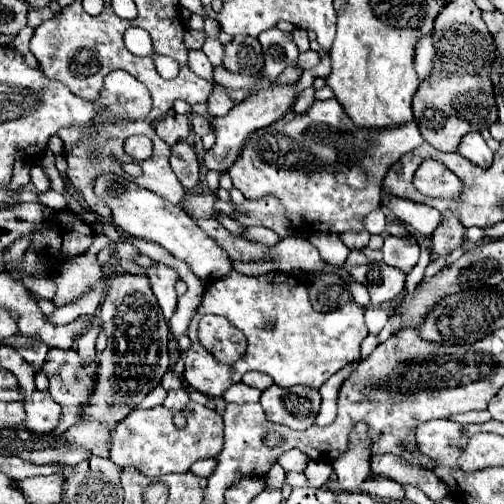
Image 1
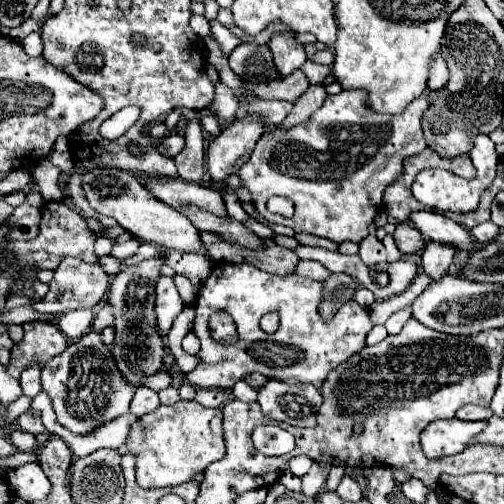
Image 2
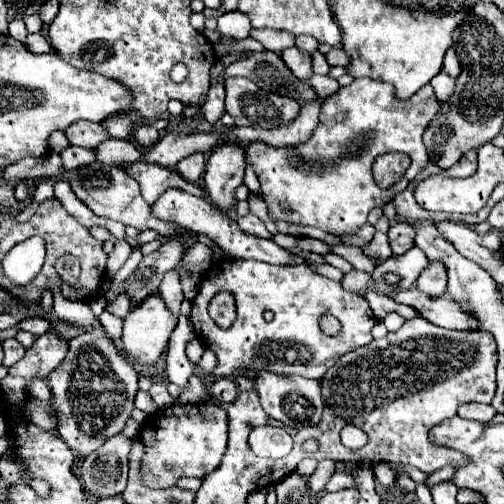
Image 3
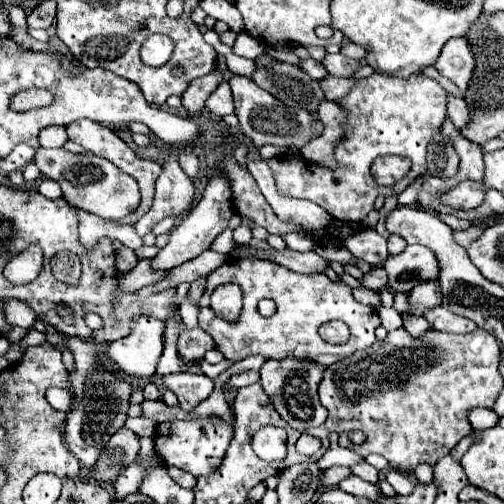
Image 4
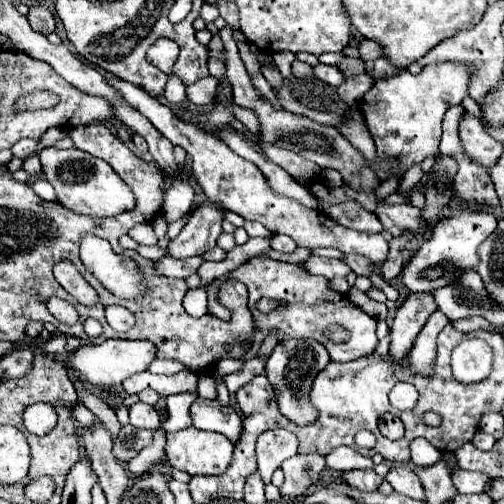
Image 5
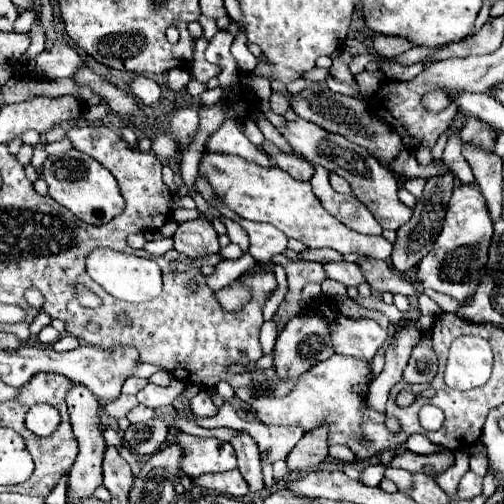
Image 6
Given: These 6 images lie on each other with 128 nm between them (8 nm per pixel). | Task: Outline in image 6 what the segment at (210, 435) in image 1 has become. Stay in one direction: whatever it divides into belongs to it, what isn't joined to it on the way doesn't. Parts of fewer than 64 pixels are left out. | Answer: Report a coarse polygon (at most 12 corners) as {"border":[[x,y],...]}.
{"border":[[180,432],[180,468],[190,478],[236,468],[230,442]]}

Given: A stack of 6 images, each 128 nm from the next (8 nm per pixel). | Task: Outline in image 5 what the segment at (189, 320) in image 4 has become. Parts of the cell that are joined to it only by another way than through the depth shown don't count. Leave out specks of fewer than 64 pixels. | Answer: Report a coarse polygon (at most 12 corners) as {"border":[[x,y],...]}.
{"border":[[188,290],[184,308],[194,318],[206,314],[206,290]]}

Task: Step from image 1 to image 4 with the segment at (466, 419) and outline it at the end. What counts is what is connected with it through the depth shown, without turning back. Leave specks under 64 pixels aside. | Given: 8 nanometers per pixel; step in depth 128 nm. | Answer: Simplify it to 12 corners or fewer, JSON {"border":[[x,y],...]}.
{"border":[[474,408],[468,422],[474,430],[496,426],[498,416],[490,408]]}

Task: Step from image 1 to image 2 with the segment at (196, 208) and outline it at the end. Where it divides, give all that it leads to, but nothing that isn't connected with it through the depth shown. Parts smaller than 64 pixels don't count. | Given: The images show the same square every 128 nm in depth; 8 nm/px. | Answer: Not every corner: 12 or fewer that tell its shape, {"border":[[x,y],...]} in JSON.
{"border":[[144,178],[164,204],[228,216],[218,190],[180,178]]}

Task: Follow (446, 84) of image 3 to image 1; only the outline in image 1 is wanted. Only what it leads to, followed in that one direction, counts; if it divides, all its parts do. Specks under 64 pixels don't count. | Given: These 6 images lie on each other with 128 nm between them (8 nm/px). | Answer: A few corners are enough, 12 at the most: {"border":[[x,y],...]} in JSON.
{"border":[[430,34],[422,36],[414,52],[420,80],[430,74],[434,52]]}

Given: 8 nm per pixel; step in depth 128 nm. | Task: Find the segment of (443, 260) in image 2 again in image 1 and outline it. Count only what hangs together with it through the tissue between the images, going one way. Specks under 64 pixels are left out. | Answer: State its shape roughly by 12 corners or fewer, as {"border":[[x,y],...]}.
{"border":[[442,212],[432,234],[432,252],[450,254],[464,242],[464,226],[452,212]]}

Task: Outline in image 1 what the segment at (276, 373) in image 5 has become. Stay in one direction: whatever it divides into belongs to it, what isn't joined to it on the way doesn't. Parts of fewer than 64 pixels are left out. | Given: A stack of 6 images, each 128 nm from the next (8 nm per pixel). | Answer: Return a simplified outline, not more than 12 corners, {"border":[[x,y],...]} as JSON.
{"border":[[308,386],[262,392],[268,422],[306,430],[320,394]]}

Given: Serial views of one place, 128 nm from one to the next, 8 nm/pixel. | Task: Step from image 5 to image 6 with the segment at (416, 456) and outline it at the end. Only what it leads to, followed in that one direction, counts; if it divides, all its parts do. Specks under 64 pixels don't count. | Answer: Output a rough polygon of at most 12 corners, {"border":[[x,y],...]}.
{"border":[[410,436],[406,448],[414,454],[436,454],[438,446],[426,436]]}

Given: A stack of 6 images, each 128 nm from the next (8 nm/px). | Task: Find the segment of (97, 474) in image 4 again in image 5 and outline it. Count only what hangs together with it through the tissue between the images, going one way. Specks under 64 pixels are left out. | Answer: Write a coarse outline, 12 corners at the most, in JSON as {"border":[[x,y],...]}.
{"border":[[122,426],[114,440],[120,462],[134,458],[152,442],[150,430]]}

